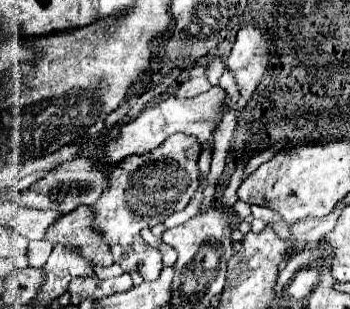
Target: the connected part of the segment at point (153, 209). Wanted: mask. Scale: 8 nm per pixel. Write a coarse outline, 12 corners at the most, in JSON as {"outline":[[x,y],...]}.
{"outline":[[174,134],[110,172],[94,226],[124,272],[158,278],[140,230],[184,210],[200,142]]}

